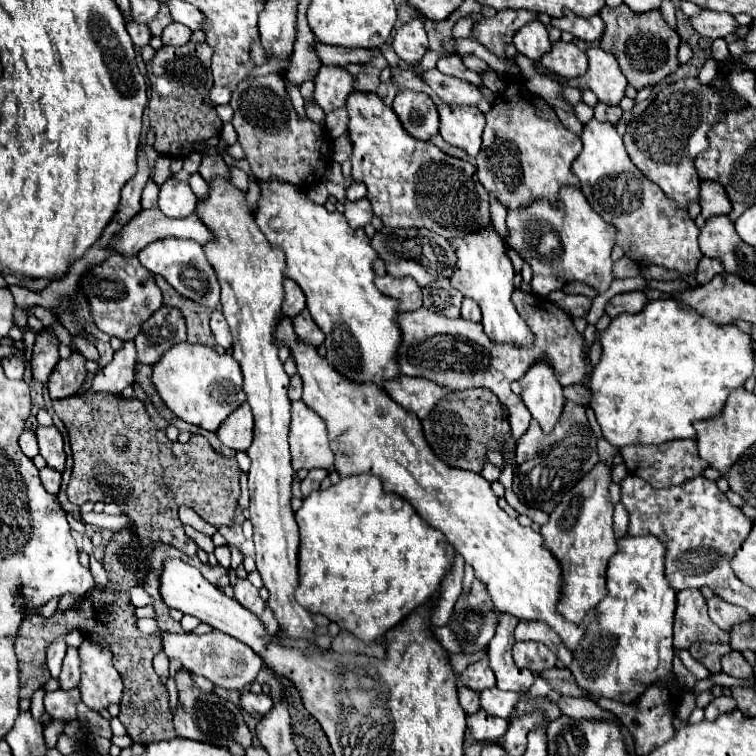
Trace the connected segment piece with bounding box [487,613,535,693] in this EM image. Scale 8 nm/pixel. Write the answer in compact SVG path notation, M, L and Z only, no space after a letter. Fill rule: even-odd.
M507 613L499 615L497 633L489 643L487 655L489 655L489 663L491 663L491 669L493 669L495 679L497 679L497 687L501 691L527 693L529 687L533 685L535 677L529 669L517 667L513 657L511 657L511 647L515 643L513 629L517 623L519 623L519 619L515 619L515 615L507 615Z

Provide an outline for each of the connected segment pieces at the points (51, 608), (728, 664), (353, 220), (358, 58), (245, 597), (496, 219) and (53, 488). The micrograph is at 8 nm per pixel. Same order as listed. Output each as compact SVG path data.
M54 597L50 601L48 601L43 607L40 607L35 611L30 611L29 614L51 617L51 615L53 615L53 613L57 611L59 600L60 600L59 597Z
M731 651L731 653L723 655L721 667L731 677L739 677L739 679L751 679L753 677L753 667L743 659L743 655L739 651Z
M359 199L359 201L345 201L343 215L347 217L347 223L353 229L357 229L357 227L363 227L363 225L371 223L373 211L371 211L371 205L369 205L367 199Z
M319 41L313 43L313 49L321 61L321 65L349 65L349 63L365 63L371 61L379 49L347 49L347 47L333 47L323 45Z
M247 579L237 581L237 585L235 585L235 599L237 599L245 609L249 609L249 611L255 613L255 615L261 615L261 611L263 611L263 607L265 607L263 599L259 597L257 587L253 587Z
M489 193L489 195L491 195L491 221L497 227L499 235L505 237L505 213L507 211L503 209L503 205L497 201L497 197L493 193Z
M43 467L43 469L41 469L41 481L43 481L43 487L47 489L47 493L53 493L53 495L59 493L59 487L61 487L61 473L51 471L49 467Z

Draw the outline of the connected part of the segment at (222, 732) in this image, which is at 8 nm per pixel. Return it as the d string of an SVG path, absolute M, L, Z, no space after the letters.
M185 669L177 671L175 685L179 693L179 705L173 713L173 723L175 723L175 731L179 737L195 739L195 741L203 741L203 743L211 743L219 747L227 747L229 741L237 741L243 747L251 745L251 731L247 729L239 707L235 707L231 701L215 693L203 693L199 687L195 687L191 673Z

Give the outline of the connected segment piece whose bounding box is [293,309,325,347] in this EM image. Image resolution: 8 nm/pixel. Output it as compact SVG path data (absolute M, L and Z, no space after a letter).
M307 309L293 317L293 327L295 327L297 337L301 341L305 341L305 343L311 343L313 347L319 347L323 343L323 339L325 339L323 331L313 323L313 319L311 319L311 315L309 315Z

